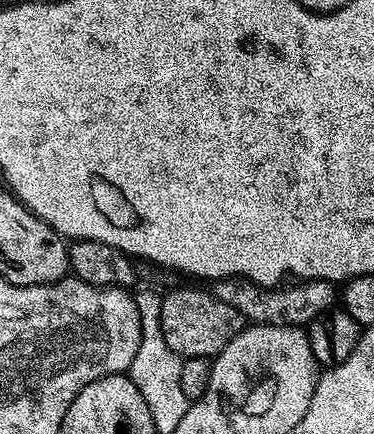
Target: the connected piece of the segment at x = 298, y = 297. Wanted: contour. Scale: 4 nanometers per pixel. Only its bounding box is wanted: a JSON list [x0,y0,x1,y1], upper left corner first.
[211,278,339,328]

